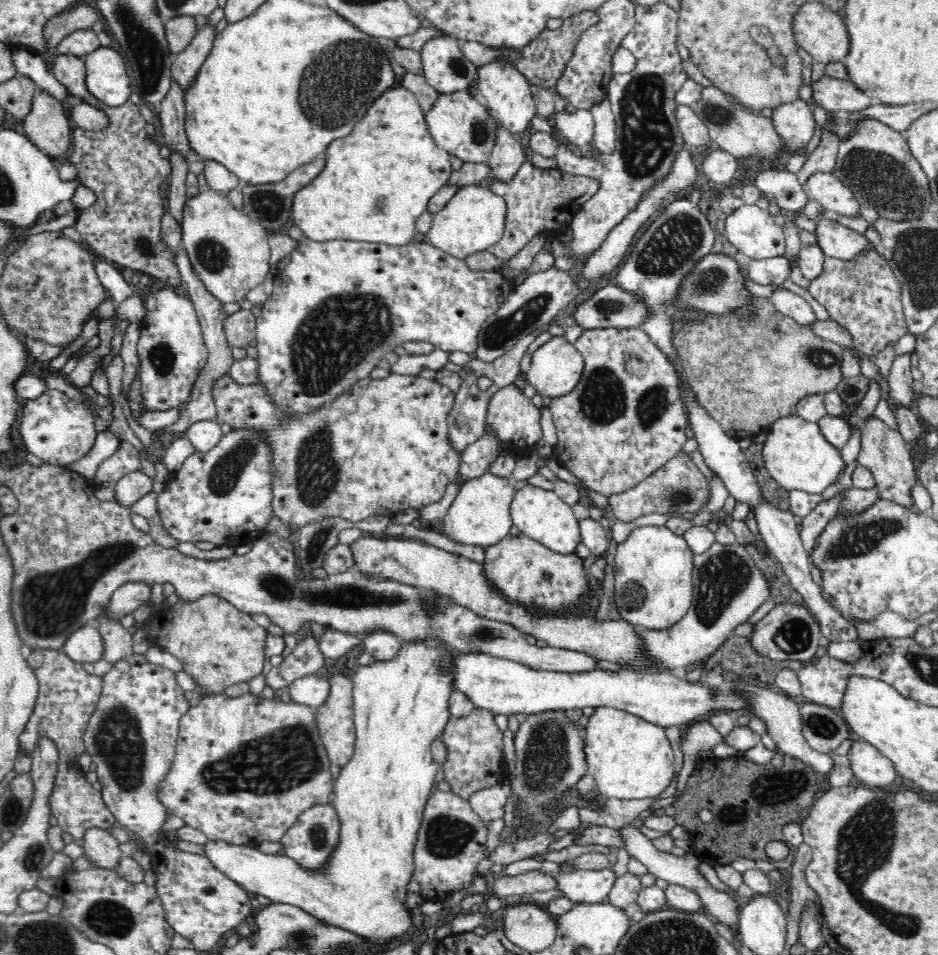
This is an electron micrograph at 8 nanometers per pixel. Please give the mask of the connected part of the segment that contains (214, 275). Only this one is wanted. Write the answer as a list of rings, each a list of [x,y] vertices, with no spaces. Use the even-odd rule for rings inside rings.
[[[206,188],[205,190],[201,190],[199,194],[196,194],[194,198],[188,198],[186,200],[186,204],[184,204],[184,220],[181,223],[181,247],[186,249],[186,254],[190,259],[190,263],[192,263],[192,267],[194,267],[194,272],[198,274],[200,280],[204,283],[204,286],[207,290],[212,294],[216,299],[225,304],[230,304],[230,302],[238,302],[243,301],[248,292],[250,292],[253,288],[256,288],[258,284],[262,284],[264,282],[264,278],[268,276],[270,272],[270,245],[268,242],[268,237],[270,232],[266,230],[262,225],[259,225],[258,221],[251,219],[244,213],[242,210],[236,209],[236,206],[232,205],[232,202],[226,197],[224,194],[212,189]]]

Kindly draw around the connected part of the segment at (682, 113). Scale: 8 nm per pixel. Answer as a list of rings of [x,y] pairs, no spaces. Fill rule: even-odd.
[[[677,105],[676,123],[686,146],[692,146],[695,149],[703,149],[711,140],[710,133],[706,124],[700,120],[698,115],[694,114],[692,107],[688,105]]]

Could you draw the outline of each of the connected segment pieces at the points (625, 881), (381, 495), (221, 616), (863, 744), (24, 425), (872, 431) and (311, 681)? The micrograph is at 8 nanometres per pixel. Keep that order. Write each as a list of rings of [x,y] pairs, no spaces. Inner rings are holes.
[[[627,871],[622,876],[616,878],[612,890],[608,892],[608,896],[604,902],[608,902],[618,909],[622,909],[628,913],[632,918],[640,918],[638,916],[639,906],[636,904],[638,892],[642,890],[642,882],[640,877],[636,876],[630,871]]]
[[[391,372],[383,379],[363,378],[311,413],[294,413],[281,420],[280,408],[272,405],[268,393],[260,385],[238,384],[226,373],[214,382],[211,392],[217,410],[216,423],[255,427],[255,430],[262,430],[263,438],[271,443],[273,516],[297,533],[305,525],[325,517],[346,519],[350,523],[370,516],[392,519],[399,511],[408,508],[420,511],[442,500],[446,486],[455,482],[462,462],[462,453],[450,445],[448,437],[448,416],[454,404],[454,393],[437,380]]]
[[[204,594],[188,602],[162,608],[152,614],[150,636],[164,652],[182,660],[183,670],[206,690],[223,692],[228,686],[244,682],[266,671],[266,639],[269,633],[248,614],[216,594]]]
[[[861,739],[855,742],[846,755],[850,759],[854,776],[868,786],[892,788],[901,780],[892,761],[888,760],[876,747]]]
[[[49,388],[38,398],[32,398],[24,404],[18,432],[27,452],[32,452],[44,463],[67,468],[94,448],[98,434],[94,417],[82,403],[57,389]]]
[[[872,415],[860,427],[860,454],[856,456],[856,462],[874,475],[875,488],[880,492],[882,499],[900,504],[910,512],[918,513],[911,496],[912,487],[918,483],[912,460],[912,445],[904,441],[898,429],[886,425],[882,418]]]
[[[318,675],[304,676],[286,686],[284,692],[290,695],[292,701],[316,708],[328,698],[328,679]]]

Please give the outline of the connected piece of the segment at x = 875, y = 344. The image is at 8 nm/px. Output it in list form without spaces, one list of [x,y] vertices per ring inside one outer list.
[[[873,246],[866,247],[852,259],[824,256],[822,274],[810,281],[807,289],[810,295],[826,308],[832,321],[848,331],[853,348],[865,356],[876,355],[908,334],[900,281],[888,261]]]

